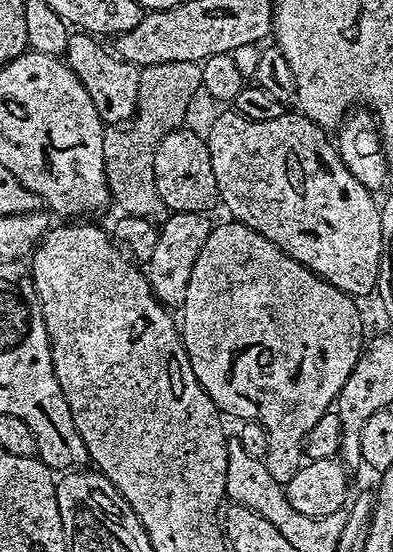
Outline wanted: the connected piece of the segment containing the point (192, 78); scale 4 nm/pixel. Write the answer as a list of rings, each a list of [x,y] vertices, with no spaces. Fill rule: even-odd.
[[[169,62],[144,67],[141,70],[140,85],[137,87],[137,101],[133,118],[126,125],[111,125],[106,128],[103,141],[105,179],[108,181],[110,200],[121,209],[122,214],[149,219],[155,223],[168,218],[169,210],[155,185],[155,155],[157,144],[167,133],[178,130],[187,115],[193,95],[199,91],[202,81],[200,66],[191,62]]]

